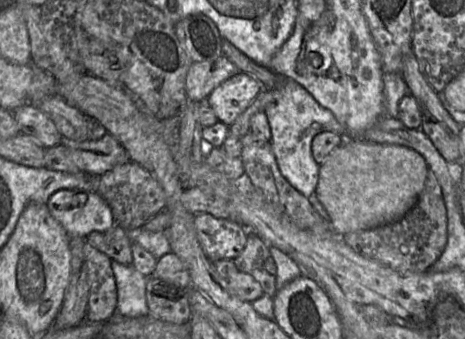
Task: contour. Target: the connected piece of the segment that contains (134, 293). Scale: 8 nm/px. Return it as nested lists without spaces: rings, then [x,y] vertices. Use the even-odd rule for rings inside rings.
[[[111,260],[117,286],[117,313],[124,317],[141,317],[149,314],[146,298],[147,276],[134,265]]]

